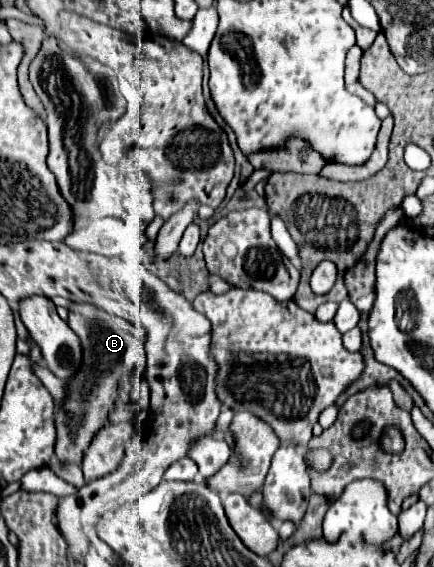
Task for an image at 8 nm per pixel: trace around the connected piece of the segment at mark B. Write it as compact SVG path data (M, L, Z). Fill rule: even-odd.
M71 304L67 324L71 330L77 332L83 344L83 366L81 372L75 374L69 386L69 398L63 408L55 414L57 426L57 444L55 444L55 458L63 462L81 464L85 448L91 444L95 432L107 424L107 414L103 406L113 400L113 390L119 386L121 380L129 380L131 372L145 370L145 330L107 314L91 304Z

